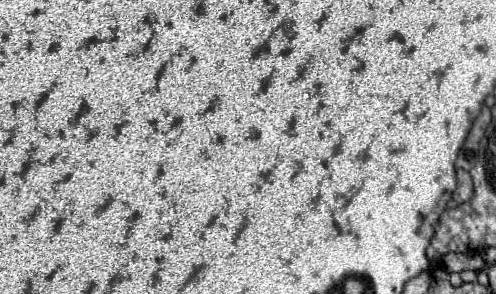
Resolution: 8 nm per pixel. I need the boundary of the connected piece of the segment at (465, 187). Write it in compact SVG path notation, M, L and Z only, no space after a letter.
M457 169L457 189L453 191L453 199L457 203L465 203L469 201L469 197L473 195L473 183L471 183L471 175L463 169Z

